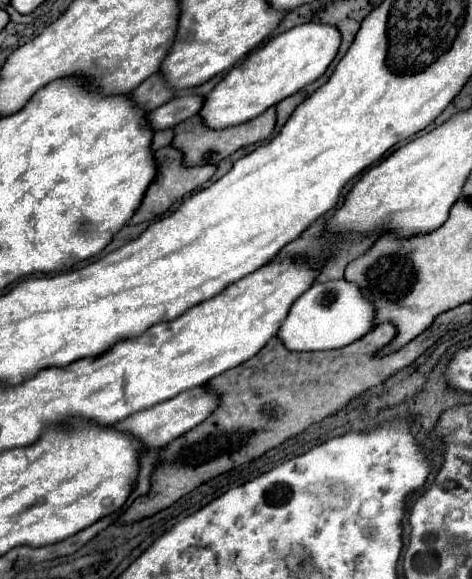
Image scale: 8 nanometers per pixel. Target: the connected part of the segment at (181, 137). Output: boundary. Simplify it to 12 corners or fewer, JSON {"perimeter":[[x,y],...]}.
{"perimeter":[[270,107],[254,121],[220,129],[190,117],[174,127],[172,147],[186,167],[216,165],[240,147],[268,139]]}

